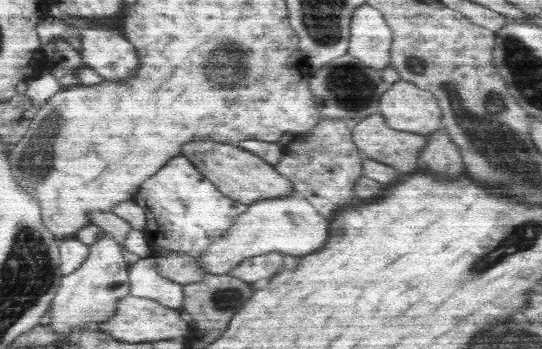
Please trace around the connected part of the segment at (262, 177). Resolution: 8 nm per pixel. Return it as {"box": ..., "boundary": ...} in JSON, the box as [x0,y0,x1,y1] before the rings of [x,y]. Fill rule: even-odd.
{"box":[181,139,295,205],"boundary":[[[193,139],[181,145],[181,155],[185,156],[201,175],[209,180],[218,192],[233,200],[250,205],[258,200],[274,199],[295,192],[293,183],[281,176],[273,165],[267,164],[255,154],[237,145],[218,143],[209,139]]]}

